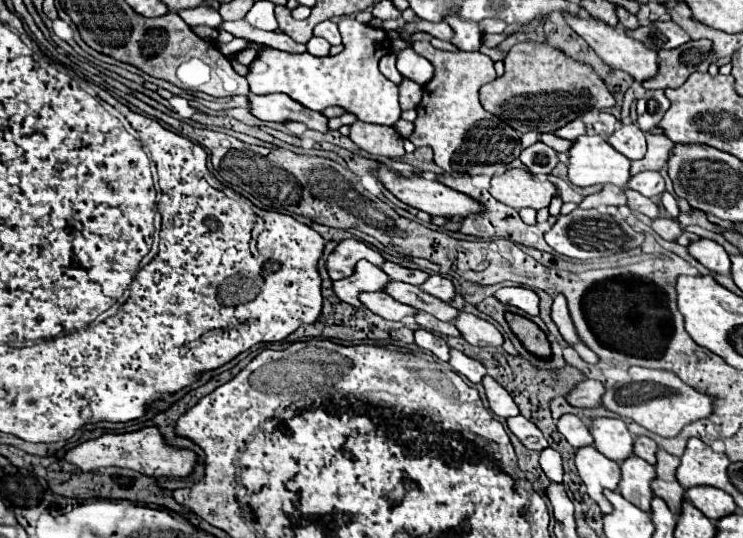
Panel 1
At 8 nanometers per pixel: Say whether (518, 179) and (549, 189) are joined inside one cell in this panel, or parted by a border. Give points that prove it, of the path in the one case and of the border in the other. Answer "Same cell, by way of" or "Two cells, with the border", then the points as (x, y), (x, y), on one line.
Same cell, by way of (534, 186)

